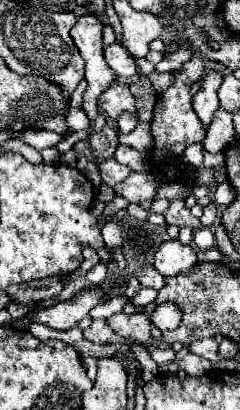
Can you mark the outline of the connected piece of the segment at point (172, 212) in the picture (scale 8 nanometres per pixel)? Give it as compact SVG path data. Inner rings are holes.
M184 200L172 202L172 204L170 204L170 208L166 210L164 218L166 218L166 222L168 222L168 224L176 224L178 228L184 228L184 226L188 226L188 228L194 228L194 230L202 228L200 219L194 218L194 216L190 214L190 210L186 210L186 206L184 206Z

